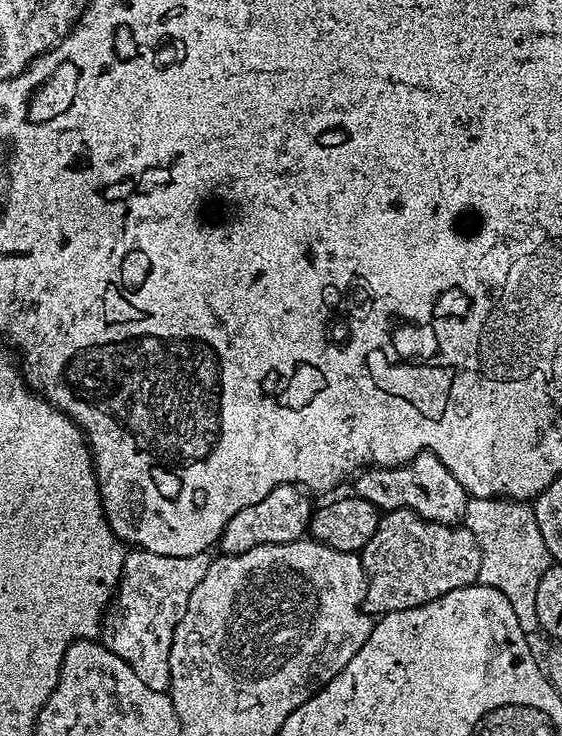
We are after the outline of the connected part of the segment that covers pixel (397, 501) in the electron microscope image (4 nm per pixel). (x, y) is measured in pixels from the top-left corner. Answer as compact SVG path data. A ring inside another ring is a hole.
M430 451L419 452L414 459L393 468L365 468L355 480L355 495L373 504L381 513L405 508L435 524L459 525L470 499L462 482L458 482L458 478L454 478L454 474L450 474L450 470L446 470L446 466L442 466L442 462Z

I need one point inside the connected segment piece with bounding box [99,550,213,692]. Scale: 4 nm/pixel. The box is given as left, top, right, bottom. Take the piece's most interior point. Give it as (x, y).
(154, 590)

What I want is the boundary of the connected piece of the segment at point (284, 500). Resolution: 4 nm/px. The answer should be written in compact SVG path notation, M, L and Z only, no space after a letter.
M277 484L262 502L254 502L254 506L246 506L246 510L238 510L230 522L222 530L218 548L225 556L246 554L246 550L254 550L267 544L289 544L301 539L308 532L308 524L312 520L314 504L311 504L309 493L294 484Z

